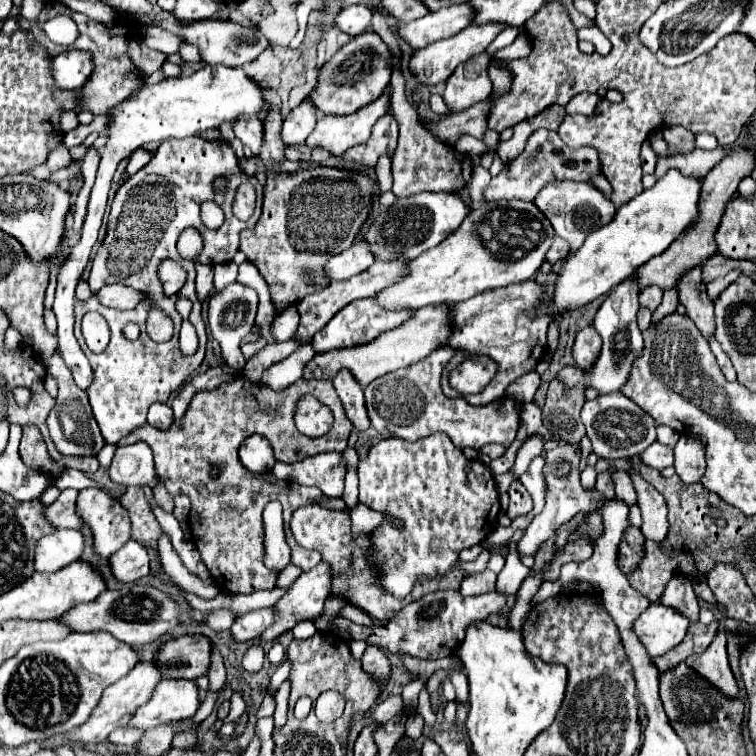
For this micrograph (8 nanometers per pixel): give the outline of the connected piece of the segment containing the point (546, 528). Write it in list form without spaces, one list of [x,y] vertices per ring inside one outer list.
[[[567,443],[567,447],[555,447],[551,449],[551,457],[547,459],[545,465],[545,479],[547,479],[547,499],[545,499],[545,509],[539,513],[539,517],[533,517],[531,525],[525,529],[525,535],[517,543],[517,553],[519,557],[533,557],[539,551],[539,545],[551,539],[557,531],[557,527],[565,521],[569,521],[575,513],[579,511],[591,511],[595,507],[603,505],[603,495],[599,495],[595,489],[587,493],[581,483],[579,483],[579,455],[577,455],[579,445]]]

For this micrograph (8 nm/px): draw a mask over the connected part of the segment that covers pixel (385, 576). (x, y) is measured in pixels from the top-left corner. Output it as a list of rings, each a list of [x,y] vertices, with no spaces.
[[[433,433],[415,443],[399,437],[387,437],[373,445],[369,457],[359,463],[359,499],[373,511],[383,513],[387,519],[395,519],[383,521],[369,533],[371,545],[365,551],[365,559],[371,567],[383,569],[377,585],[397,599],[405,599],[413,591],[419,577],[427,575],[435,579],[449,573],[459,561],[461,549],[473,547],[487,539],[497,525],[497,515],[501,511],[497,485],[489,467],[477,459],[465,459],[463,451],[457,449],[445,433]]]

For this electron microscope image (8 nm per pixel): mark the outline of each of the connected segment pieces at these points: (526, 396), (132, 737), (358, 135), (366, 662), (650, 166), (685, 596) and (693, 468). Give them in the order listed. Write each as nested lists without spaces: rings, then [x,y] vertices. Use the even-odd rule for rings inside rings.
[[[529,371],[525,375],[521,375],[517,381],[513,381],[513,385],[509,385],[509,389],[505,391],[507,397],[521,397],[523,403],[529,403],[537,391],[541,383],[541,377],[537,371]]]
[[[119,727],[109,735],[111,743],[117,745],[127,745],[127,743],[139,743],[139,739],[145,735],[145,731],[141,729],[131,729],[131,727]]]
[[[385,91],[371,105],[365,105],[349,115],[323,115],[317,127],[307,137],[309,147],[325,147],[333,155],[345,153],[349,147],[365,143],[371,137],[371,129],[379,117],[389,113],[391,91]]]
[[[367,645],[361,663],[363,663],[363,669],[377,679],[387,679],[389,671],[391,671],[391,663],[389,663],[385,651],[375,645]]]
[[[645,141],[645,145],[643,145],[641,163],[643,163],[643,173],[653,173],[653,169],[655,169],[655,153],[653,153],[653,147],[649,145],[649,141]]]
[[[673,577],[667,585],[665,591],[659,599],[659,603],[665,603],[681,613],[685,613],[685,617],[689,617],[691,623],[697,623],[697,615],[699,615],[699,605],[697,605],[697,595],[691,587],[691,581],[685,577]]]
[[[683,435],[675,445],[675,471],[685,485],[701,483],[705,473],[705,447],[699,437]]]

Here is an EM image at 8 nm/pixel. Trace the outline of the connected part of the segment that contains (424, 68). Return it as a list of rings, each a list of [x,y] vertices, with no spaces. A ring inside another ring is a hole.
[[[485,23],[485,25],[471,25],[469,29],[463,29],[461,33],[453,35],[453,37],[447,37],[447,39],[441,39],[433,45],[427,45],[425,49],[419,49],[413,53],[411,57],[411,63],[409,63],[409,69],[417,75],[419,83],[427,83],[427,85],[437,85],[437,83],[443,83],[453,71],[457,65],[469,61],[471,57],[483,53],[487,49],[487,45],[497,37],[497,33],[505,31],[509,25],[505,23]]]

